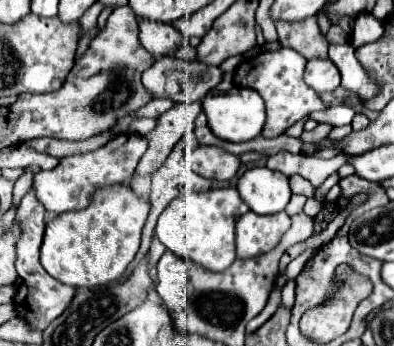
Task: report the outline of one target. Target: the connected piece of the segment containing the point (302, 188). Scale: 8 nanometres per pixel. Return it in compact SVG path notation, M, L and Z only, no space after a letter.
M291 176L289 180L291 180L291 192L293 192L293 194L303 194L303 196L307 196L307 198L313 198L315 188L313 188L313 184L311 184L309 180L305 180L305 178L301 178L301 176Z

